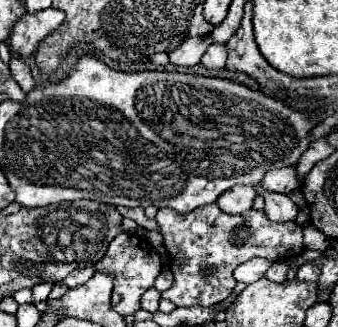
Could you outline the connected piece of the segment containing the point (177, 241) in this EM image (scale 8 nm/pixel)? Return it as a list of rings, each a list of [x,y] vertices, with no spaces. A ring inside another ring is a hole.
[[[206,204],[190,214],[178,214],[170,208],[160,208],[156,214],[160,234],[164,236],[164,246],[172,256],[172,274],[174,284],[170,290],[162,292],[162,298],[174,302],[176,306],[216,306],[224,302],[236,280],[232,272],[238,264],[250,258],[266,260],[288,260],[304,252],[302,228],[296,222],[270,222],[264,212],[248,210],[240,216],[224,214],[216,204]],[[210,268],[212,274],[206,276],[204,270]]]

